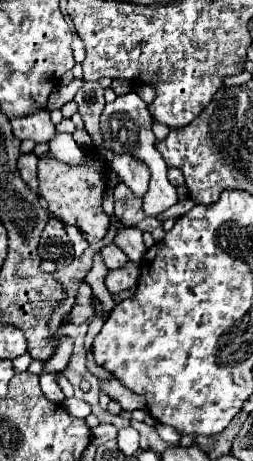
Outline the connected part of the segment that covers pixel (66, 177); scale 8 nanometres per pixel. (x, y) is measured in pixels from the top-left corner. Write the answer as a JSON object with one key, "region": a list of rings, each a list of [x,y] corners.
{"region":[[[91,149],[91,153],[85,153],[83,163],[77,167],[61,163],[53,159],[51,153],[47,153],[39,159],[39,169],[37,169],[39,195],[47,201],[47,209],[55,217],[59,217],[65,225],[75,225],[91,245],[101,241],[109,229],[109,215],[101,207],[103,193],[107,187],[103,179],[105,171],[107,165],[101,161],[95,149]]]}

